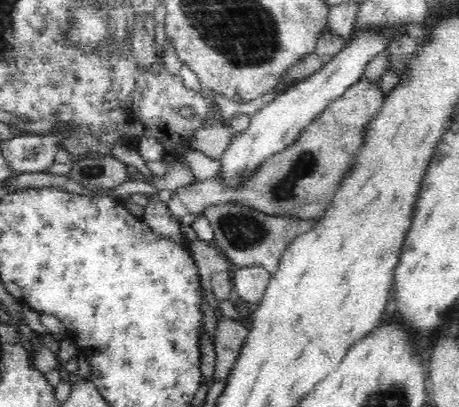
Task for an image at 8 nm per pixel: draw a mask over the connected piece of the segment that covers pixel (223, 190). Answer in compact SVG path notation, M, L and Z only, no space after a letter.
M362 78L304 126L294 143L269 155L250 175L243 175L230 185L221 173L217 173L209 180L197 182L193 179L187 185L177 187L167 203L171 218L180 221L186 214L199 217L209 206L234 204L267 216L291 216L316 222L330 203L340 180L350 169L354 154L362 145L364 128L382 105L386 93L379 90L379 82L367 83Z

